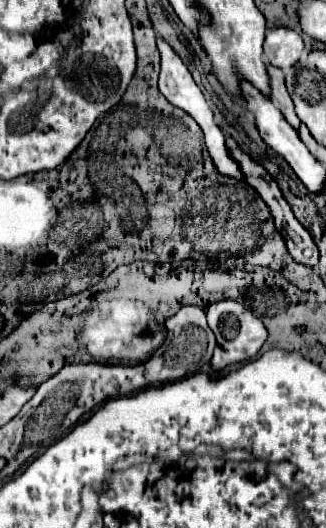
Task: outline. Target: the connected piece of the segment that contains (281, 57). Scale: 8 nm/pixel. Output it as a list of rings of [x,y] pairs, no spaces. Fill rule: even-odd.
[[[275,28],[265,40],[265,60],[281,70],[291,68],[303,54],[303,40],[289,28]]]

